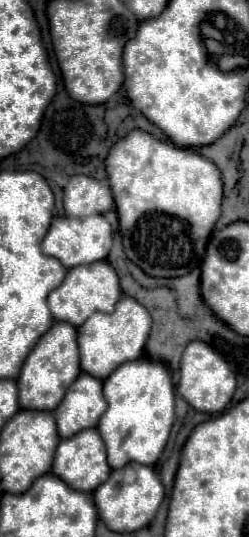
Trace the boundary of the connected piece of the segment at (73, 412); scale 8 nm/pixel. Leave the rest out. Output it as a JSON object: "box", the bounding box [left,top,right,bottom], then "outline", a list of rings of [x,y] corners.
{"box":[53,373,107,439],"outline":[[[81,373],[77,381],[67,389],[61,405],[57,405],[53,411],[59,437],[65,439],[81,429],[95,427],[105,409],[107,405],[101,389],[101,379]]]}

